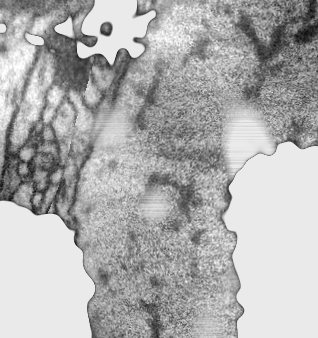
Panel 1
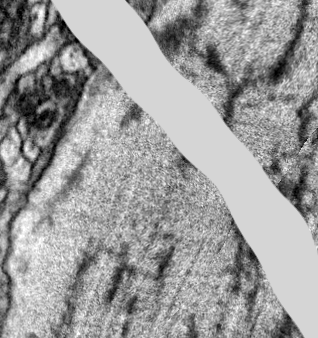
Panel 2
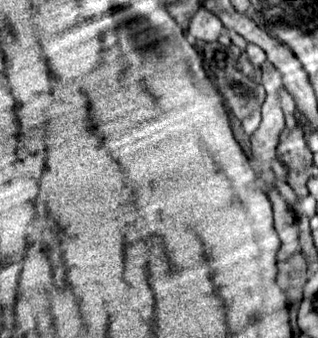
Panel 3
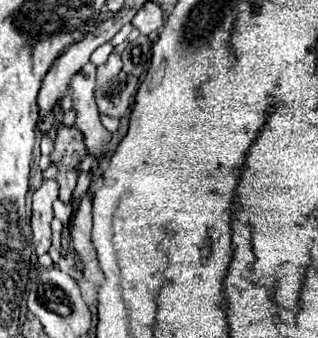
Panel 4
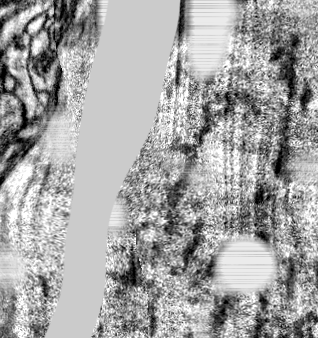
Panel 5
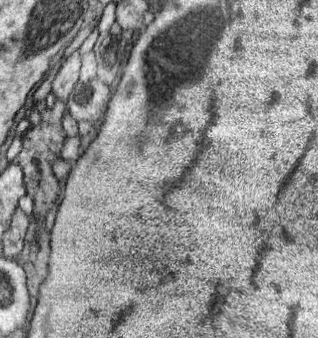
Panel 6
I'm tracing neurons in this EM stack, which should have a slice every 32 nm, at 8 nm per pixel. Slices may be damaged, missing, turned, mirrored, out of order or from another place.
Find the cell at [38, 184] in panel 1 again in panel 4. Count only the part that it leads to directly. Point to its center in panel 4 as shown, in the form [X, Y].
[70, 152]

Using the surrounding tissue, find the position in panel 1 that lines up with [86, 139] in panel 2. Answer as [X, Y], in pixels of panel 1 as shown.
[148, 79]

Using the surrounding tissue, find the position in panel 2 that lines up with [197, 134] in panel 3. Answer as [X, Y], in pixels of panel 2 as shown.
[84, 161]

